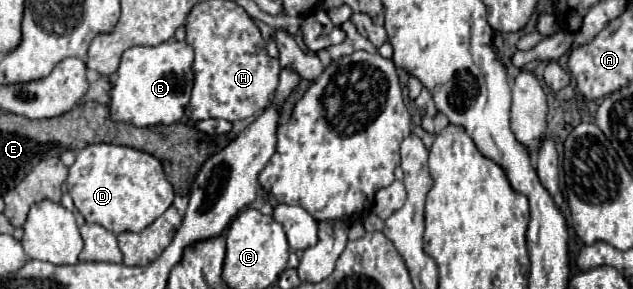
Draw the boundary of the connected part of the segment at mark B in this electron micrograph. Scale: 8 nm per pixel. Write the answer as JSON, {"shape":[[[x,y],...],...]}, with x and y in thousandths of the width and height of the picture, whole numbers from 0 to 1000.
{"shape":[[[261,142],[245,163],[201,170],[172,315],[175,412],[213,439],[270,433],[292,398],[305,301],[305,170],[292,142]]]}

